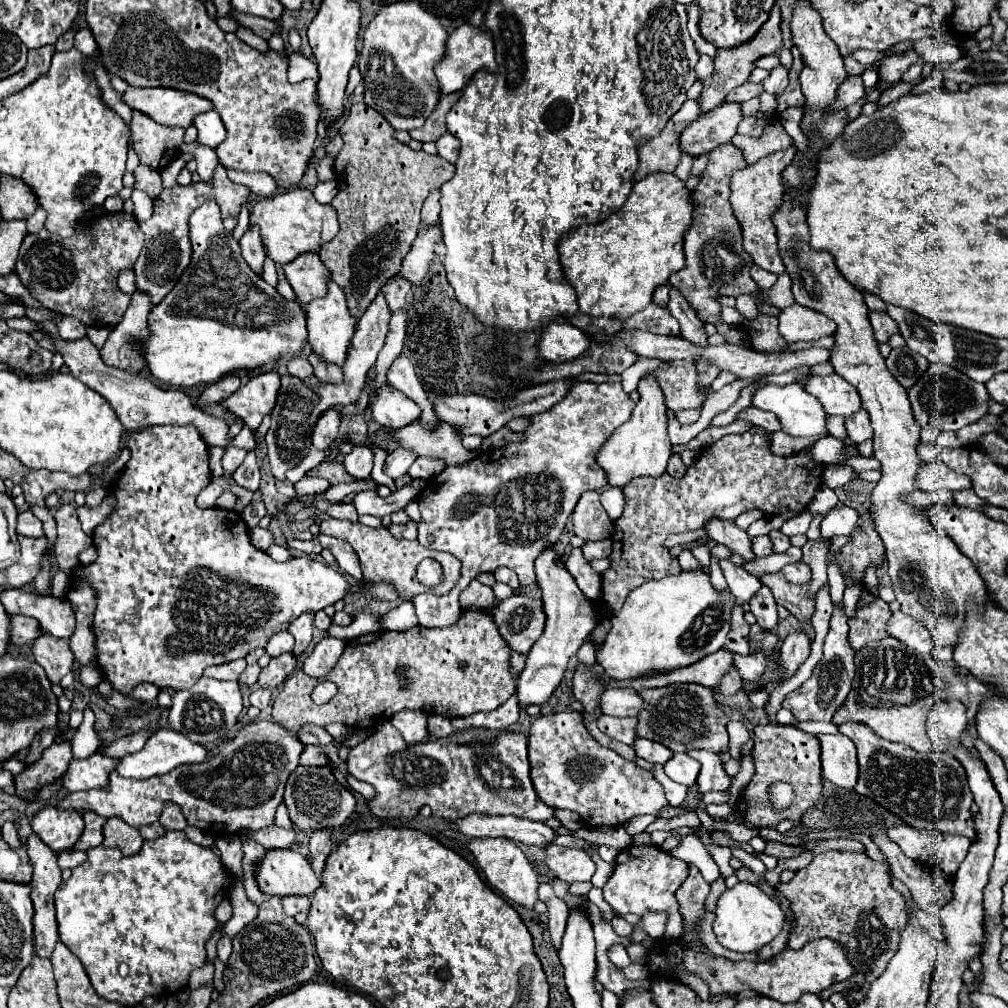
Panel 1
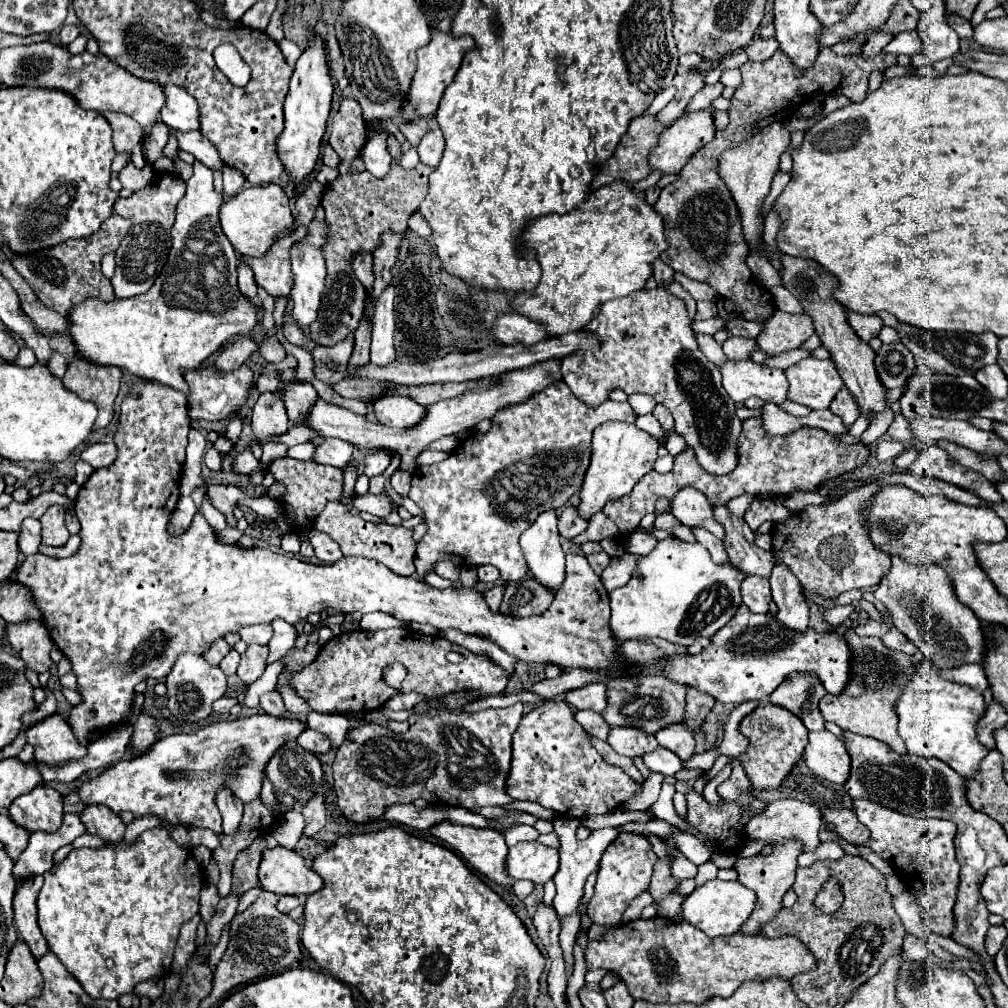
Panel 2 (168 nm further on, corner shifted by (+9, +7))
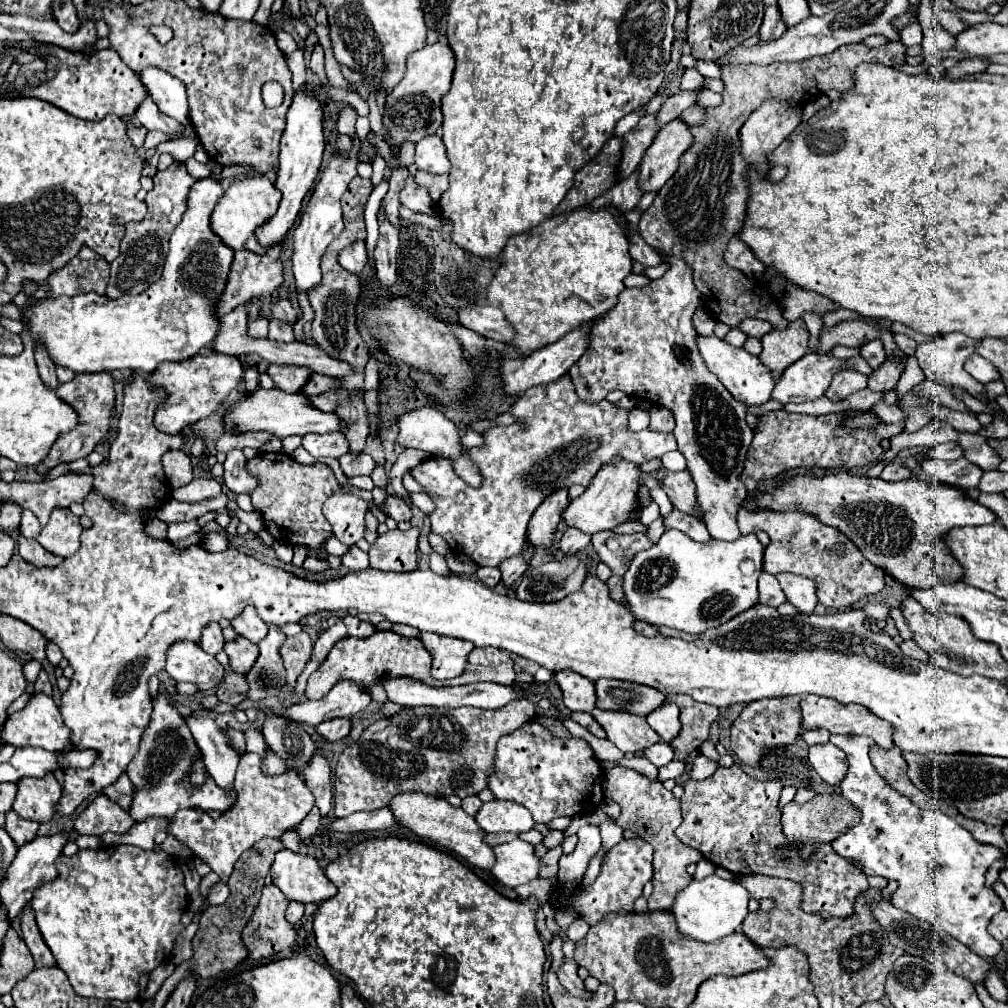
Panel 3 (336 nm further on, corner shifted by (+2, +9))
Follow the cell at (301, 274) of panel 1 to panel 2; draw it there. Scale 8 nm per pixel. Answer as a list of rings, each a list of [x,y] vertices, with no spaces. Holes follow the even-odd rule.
[[[291,236],[279,238],[269,252],[261,258],[245,258],[239,256],[239,262],[245,262],[255,278],[259,288],[267,290],[273,298],[289,296],[289,272],[291,272],[291,260],[289,260],[289,248],[293,240]]]

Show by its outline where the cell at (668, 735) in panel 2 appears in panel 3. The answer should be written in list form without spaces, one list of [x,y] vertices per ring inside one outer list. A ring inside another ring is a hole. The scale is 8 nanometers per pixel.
[[[672,700],[666,702],[664,706],[660,706],[660,710],[654,710],[652,714],[648,714],[646,722],[652,726],[654,732],[658,732],[658,736],[664,742],[672,742],[682,730],[680,710],[676,708],[676,704]]]

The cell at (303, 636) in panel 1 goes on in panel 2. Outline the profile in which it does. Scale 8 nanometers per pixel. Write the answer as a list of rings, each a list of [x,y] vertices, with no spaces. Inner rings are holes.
[[[273,620],[271,628],[273,628],[273,638],[267,644],[267,648],[269,648],[267,666],[281,660],[285,656],[285,652],[294,646],[298,637],[295,626],[287,624],[285,620]]]

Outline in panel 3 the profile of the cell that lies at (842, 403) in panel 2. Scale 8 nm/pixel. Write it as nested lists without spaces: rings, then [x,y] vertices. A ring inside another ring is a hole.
[[[842,370],[840,374],[836,374],[832,386],[826,390],[826,398],[830,398],[832,402],[840,402],[864,388],[868,388],[868,378],[864,374],[854,370]]]

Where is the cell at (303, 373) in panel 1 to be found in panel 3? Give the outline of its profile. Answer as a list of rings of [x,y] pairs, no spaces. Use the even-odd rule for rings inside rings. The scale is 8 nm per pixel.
[[[272,318],[272,320],[270,320],[268,338],[270,338],[270,340],[276,340],[276,342],[294,342],[292,326],[284,326],[282,322],[276,322],[276,318]]]

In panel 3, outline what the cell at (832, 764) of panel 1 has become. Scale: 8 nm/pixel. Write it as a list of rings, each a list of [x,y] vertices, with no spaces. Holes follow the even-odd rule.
[[[814,744],[810,746],[810,764],[828,784],[840,784],[848,774],[846,754],[834,744]]]

